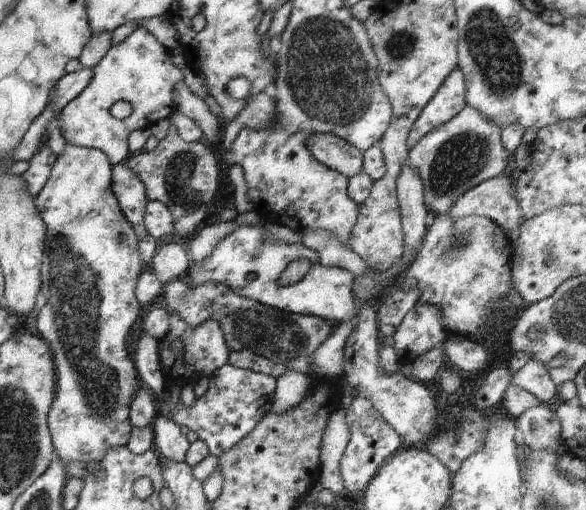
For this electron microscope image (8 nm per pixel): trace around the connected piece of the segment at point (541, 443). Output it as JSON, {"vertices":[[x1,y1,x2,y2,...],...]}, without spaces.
{"vertices":[[545,403,532,406,514,419,516,427,523,433,524,445,531,450,557,450,566,444,561,436,561,422,555,411]]}

